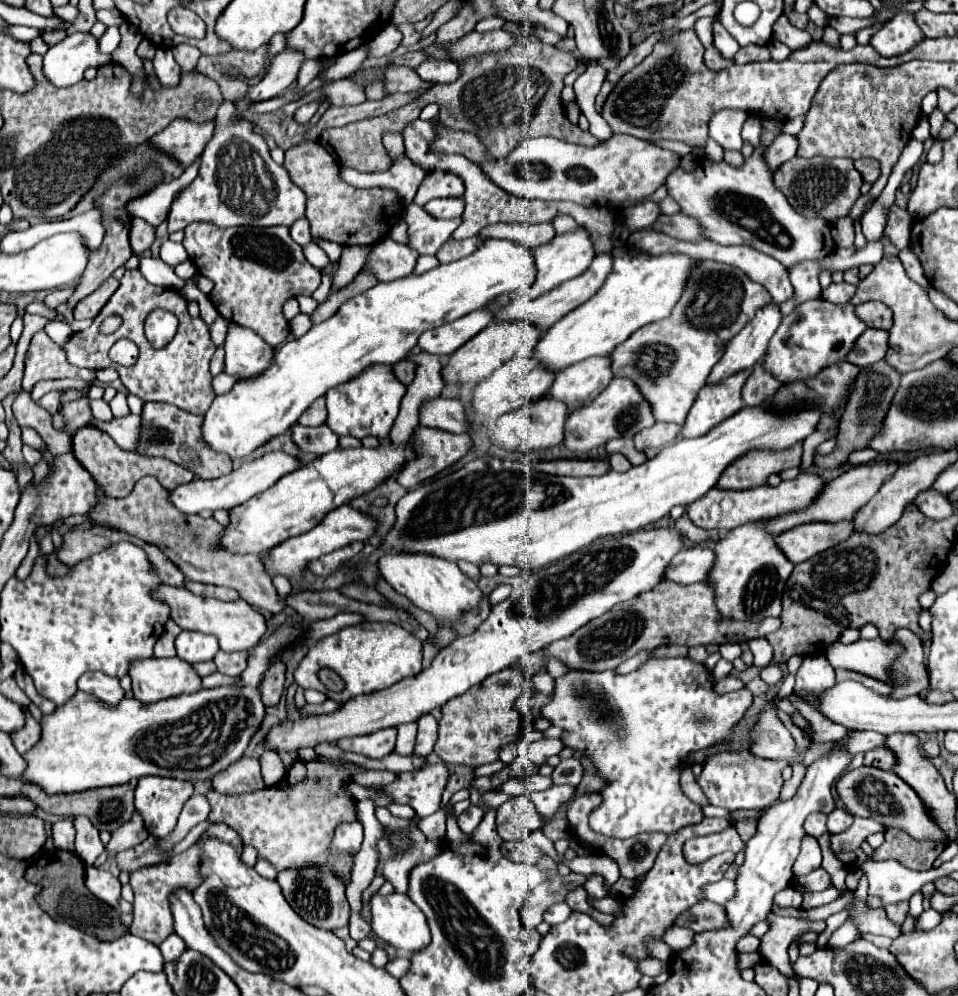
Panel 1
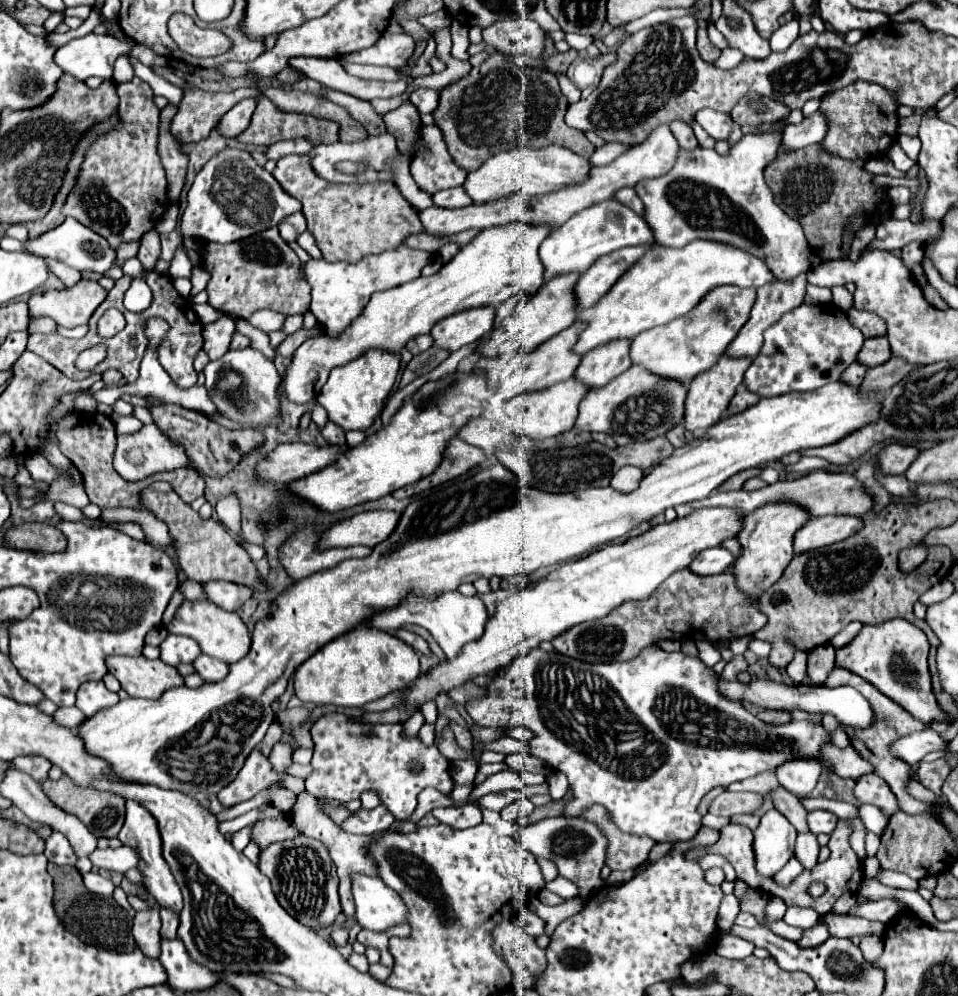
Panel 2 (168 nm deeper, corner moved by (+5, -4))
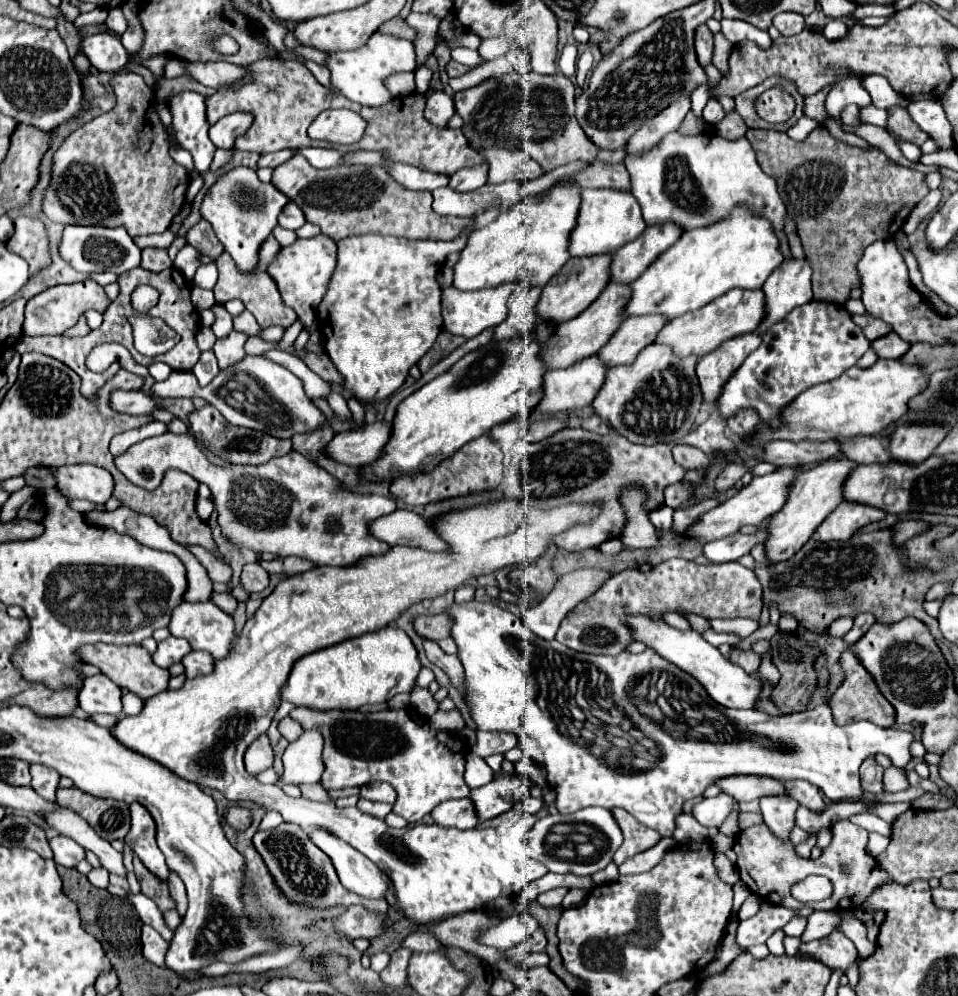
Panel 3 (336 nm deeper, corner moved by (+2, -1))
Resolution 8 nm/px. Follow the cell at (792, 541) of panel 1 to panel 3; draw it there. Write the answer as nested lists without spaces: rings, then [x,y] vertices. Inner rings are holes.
[[[842,501],[822,523],[820,529],[812,535],[816,541],[844,541],[850,539],[860,527],[882,521],[886,513],[876,507],[868,507],[864,503]]]

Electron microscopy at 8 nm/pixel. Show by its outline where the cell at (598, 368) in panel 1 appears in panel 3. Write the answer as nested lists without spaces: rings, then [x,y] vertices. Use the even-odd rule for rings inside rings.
[[[640,315],[640,317],[626,317],[616,335],[606,343],[598,355],[606,361],[608,367],[628,365],[636,359],[636,355],[654,343],[658,331],[664,327],[664,315]]]

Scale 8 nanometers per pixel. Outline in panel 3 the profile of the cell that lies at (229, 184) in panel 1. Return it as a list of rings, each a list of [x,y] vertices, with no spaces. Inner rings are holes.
[[[236,167],[218,177],[218,181],[206,193],[200,213],[214,227],[216,237],[224,245],[224,251],[228,251],[230,257],[234,259],[238,271],[252,273],[258,267],[260,245],[264,243],[264,239],[268,239],[268,235],[276,227],[278,223],[276,219],[286,203],[288,197],[276,191],[270,183],[262,183],[256,171],[248,167]]]

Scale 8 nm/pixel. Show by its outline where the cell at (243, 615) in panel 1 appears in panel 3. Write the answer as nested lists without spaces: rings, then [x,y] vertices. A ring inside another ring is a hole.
[[[212,601],[206,603],[180,603],[172,613],[172,621],[168,625],[174,637],[184,637],[192,649],[208,651],[214,659],[222,659],[232,649],[232,641],[236,639],[234,633],[234,619],[228,617],[222,609],[218,609]]]

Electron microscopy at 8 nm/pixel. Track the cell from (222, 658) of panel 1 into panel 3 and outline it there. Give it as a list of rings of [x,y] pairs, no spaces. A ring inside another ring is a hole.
[[[190,651],[188,655],[184,655],[182,665],[186,679],[194,679],[198,675],[208,675],[214,667],[214,659],[204,651]]]

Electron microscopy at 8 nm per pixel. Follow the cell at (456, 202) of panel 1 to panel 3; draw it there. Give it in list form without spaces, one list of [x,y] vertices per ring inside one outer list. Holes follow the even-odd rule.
[[[482,163],[456,171],[450,179],[450,187],[456,191],[474,191],[476,187],[486,185],[486,181],[488,181],[488,163]]]

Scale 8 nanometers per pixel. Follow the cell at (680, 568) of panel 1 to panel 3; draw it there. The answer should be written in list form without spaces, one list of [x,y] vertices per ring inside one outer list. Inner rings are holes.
[[[760,525],[756,533],[752,535],[742,535],[742,533],[734,533],[728,535],[724,539],[716,539],[704,545],[704,557],[712,563],[728,563],[728,561],[736,561],[742,555],[750,553],[750,549],[758,543],[764,543],[768,539],[768,527]]]

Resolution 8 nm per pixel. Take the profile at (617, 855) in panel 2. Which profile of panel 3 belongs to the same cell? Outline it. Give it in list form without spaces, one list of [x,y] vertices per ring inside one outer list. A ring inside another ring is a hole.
[[[612,809],[622,833],[624,843],[620,845],[618,853],[614,853],[614,863],[622,865],[626,859],[638,855],[640,851],[646,851],[648,847],[654,847],[660,841],[660,835],[648,827],[644,827],[640,821],[636,821],[632,815],[620,809]]]

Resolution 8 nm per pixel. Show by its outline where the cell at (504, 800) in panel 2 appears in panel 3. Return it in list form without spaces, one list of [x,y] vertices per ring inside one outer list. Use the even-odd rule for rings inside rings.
[[[510,775],[510,777],[498,777],[484,787],[472,789],[470,799],[476,807],[478,819],[486,821],[512,809],[514,803],[522,801],[528,793],[530,793],[530,781],[522,775]]]

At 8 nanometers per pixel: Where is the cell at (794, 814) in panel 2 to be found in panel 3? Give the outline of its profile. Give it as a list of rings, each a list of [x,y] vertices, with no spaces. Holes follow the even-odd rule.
[[[728,775],[714,781],[714,785],[720,787],[722,793],[734,797],[738,803],[760,799],[764,795],[780,795],[784,791],[782,781],[762,775]]]

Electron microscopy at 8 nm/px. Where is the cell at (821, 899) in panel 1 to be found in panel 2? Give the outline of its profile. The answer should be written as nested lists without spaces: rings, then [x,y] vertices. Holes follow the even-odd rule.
[[[789,906],[783,920],[791,926],[799,926],[799,928],[811,928],[817,924],[819,914],[813,908],[803,908],[803,906]]]

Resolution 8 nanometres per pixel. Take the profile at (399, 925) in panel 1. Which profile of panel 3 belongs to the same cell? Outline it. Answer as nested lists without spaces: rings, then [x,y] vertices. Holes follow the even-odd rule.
[[[310,827],[308,837],[332,859],[342,885],[368,899],[382,899],[386,891],[386,875],[360,851],[344,843],[322,827]]]

